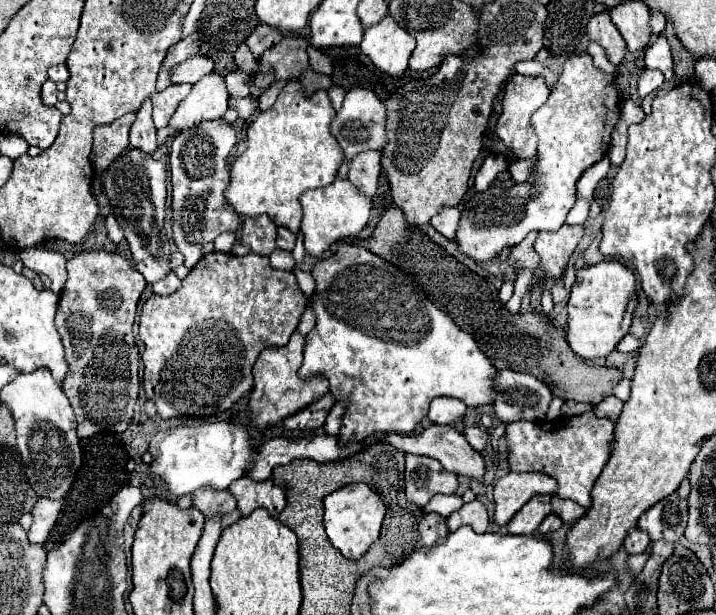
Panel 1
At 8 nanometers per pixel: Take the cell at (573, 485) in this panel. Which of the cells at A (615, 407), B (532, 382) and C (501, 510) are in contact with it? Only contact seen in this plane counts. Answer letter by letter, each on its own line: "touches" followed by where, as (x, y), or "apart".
A: touches (603, 417)
B: touches (526, 420)
C: touches (541, 472)

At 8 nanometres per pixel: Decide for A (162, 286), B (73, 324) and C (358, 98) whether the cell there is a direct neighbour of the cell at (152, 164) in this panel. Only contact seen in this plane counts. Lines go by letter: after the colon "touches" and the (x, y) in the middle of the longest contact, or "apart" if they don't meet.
A: touches (161, 277)
B: touches (135, 269)
C: apart

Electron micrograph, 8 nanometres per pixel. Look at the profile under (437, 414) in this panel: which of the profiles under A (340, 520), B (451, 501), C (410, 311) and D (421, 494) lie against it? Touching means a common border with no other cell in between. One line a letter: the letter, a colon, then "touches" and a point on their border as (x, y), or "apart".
A: apart
B: apart
C: touches (446, 396)
D: apart

